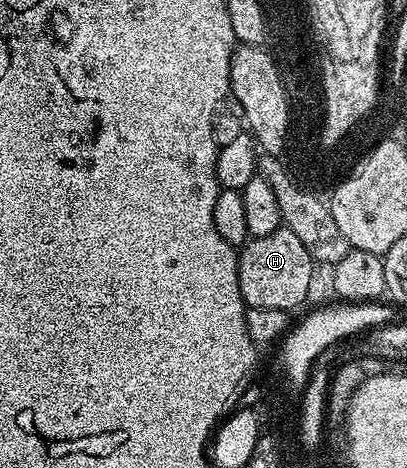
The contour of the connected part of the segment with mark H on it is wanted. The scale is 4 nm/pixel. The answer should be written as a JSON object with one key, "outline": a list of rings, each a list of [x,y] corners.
{"outline":[[[279,228],[268,236],[251,237],[236,254],[236,281],[240,296],[252,309],[272,308],[294,312],[310,294],[314,269],[316,263],[313,256],[300,244],[299,237],[285,228]]]}

